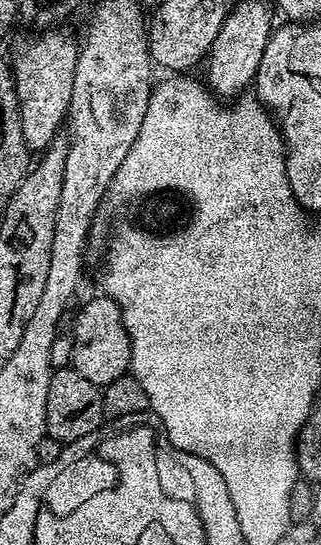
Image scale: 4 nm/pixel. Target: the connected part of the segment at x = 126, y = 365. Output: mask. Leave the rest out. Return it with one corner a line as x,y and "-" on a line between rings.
93,297
77,313
73,321
73,360
71,368
98,387
115,383
115,379
126,376
131,369
131,339
121,318
121,308
111,298

